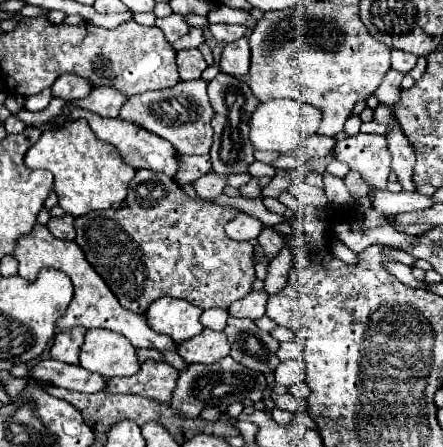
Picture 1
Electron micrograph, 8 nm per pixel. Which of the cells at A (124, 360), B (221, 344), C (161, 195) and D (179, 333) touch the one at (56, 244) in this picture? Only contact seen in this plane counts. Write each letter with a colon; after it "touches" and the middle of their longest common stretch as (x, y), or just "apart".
A: touches (117, 333)
B: touches (180, 355)
C: touches (104, 281)
D: touches (156, 331)

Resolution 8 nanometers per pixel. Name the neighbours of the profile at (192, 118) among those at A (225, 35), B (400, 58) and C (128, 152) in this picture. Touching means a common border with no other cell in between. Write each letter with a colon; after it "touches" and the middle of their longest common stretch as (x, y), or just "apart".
A: apart
B: apart
C: touches (150, 132)

